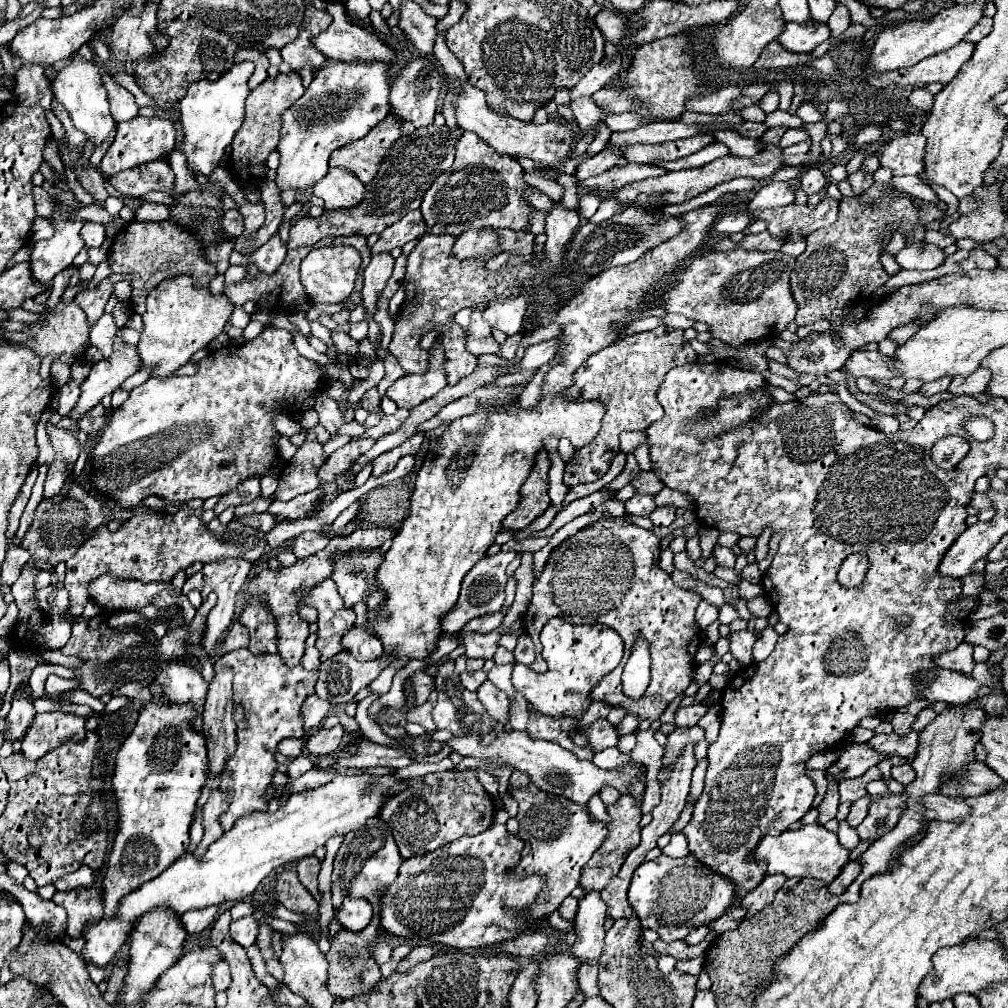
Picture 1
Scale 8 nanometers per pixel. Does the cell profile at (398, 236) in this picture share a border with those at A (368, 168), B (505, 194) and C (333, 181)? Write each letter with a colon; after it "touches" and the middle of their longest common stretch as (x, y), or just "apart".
A: apart
B: touches (423, 220)
C: apart

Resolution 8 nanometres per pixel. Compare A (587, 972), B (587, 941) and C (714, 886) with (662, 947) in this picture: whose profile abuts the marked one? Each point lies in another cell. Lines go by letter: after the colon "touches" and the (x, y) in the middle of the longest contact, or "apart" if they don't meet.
A: apart
B: apart
C: touches (670, 941)

